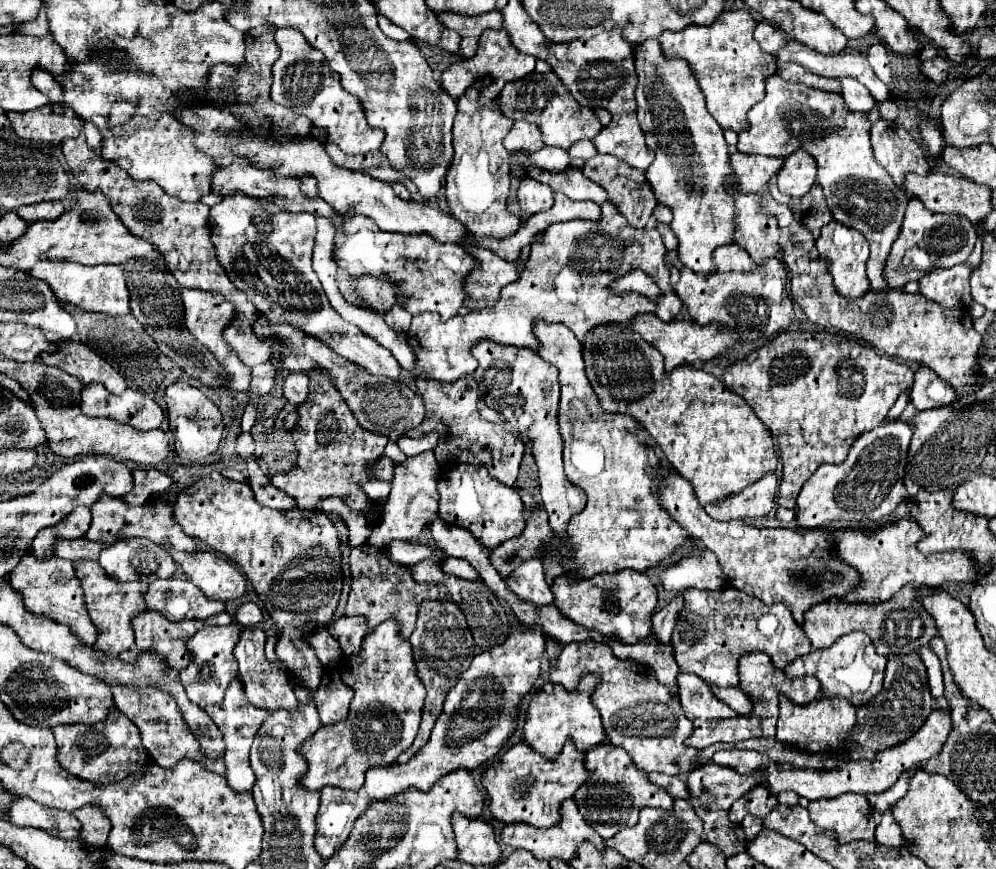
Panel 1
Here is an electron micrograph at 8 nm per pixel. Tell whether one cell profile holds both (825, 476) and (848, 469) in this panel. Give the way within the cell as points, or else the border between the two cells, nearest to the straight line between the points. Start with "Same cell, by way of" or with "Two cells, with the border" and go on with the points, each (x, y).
Same cell, by way of (836, 474)

